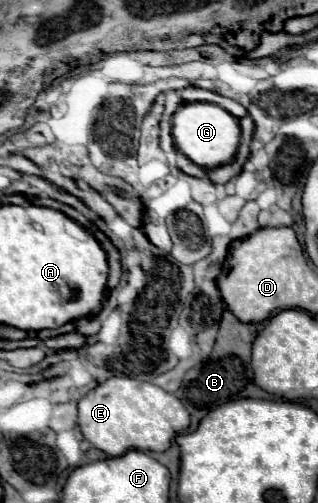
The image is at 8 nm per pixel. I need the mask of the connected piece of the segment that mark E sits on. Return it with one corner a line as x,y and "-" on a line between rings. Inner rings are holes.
121,376
101,382
79,400
77,424
83,436
107,456
121,456
127,450
165,452
173,438
189,428
189,412
177,396
165,392
163,388
151,382

